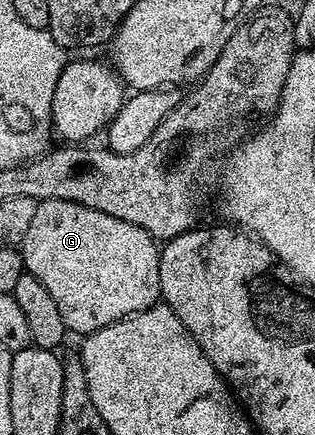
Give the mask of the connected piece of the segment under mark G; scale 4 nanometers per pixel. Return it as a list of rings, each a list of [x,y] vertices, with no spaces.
[[[64,199],[39,201],[36,215],[32,215],[32,224],[24,234],[20,252],[25,272],[44,283],[48,295],[52,295],[52,300],[56,302],[60,319],[64,319],[71,334],[100,331],[100,327],[108,327],[159,304],[162,296],[158,270],[159,242],[150,237],[148,231],[132,223],[124,223],[124,219],[116,219],[116,215],[104,215],[104,211],[96,211],[80,203]]]

